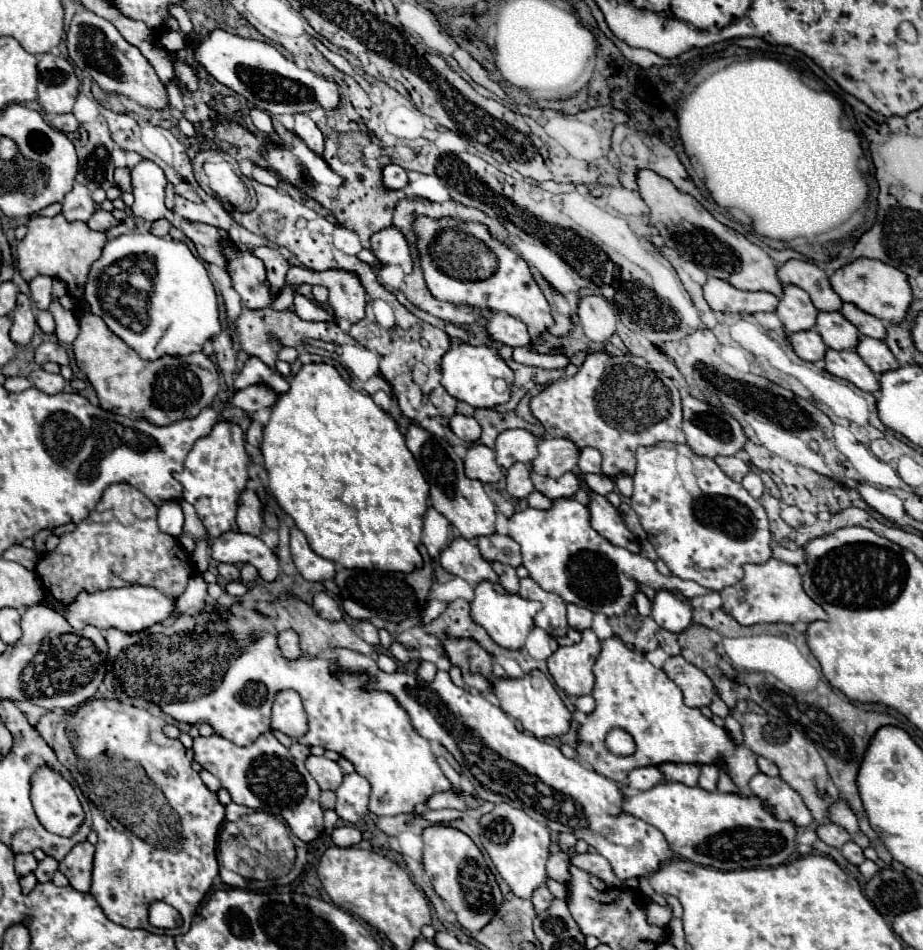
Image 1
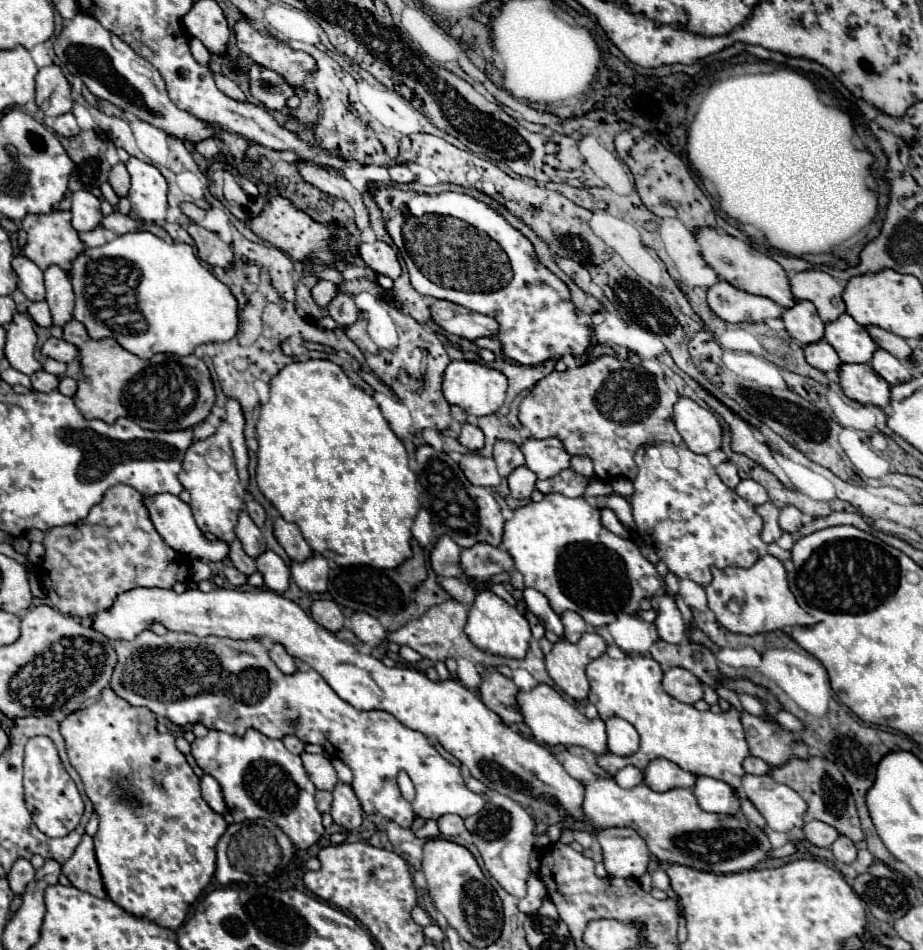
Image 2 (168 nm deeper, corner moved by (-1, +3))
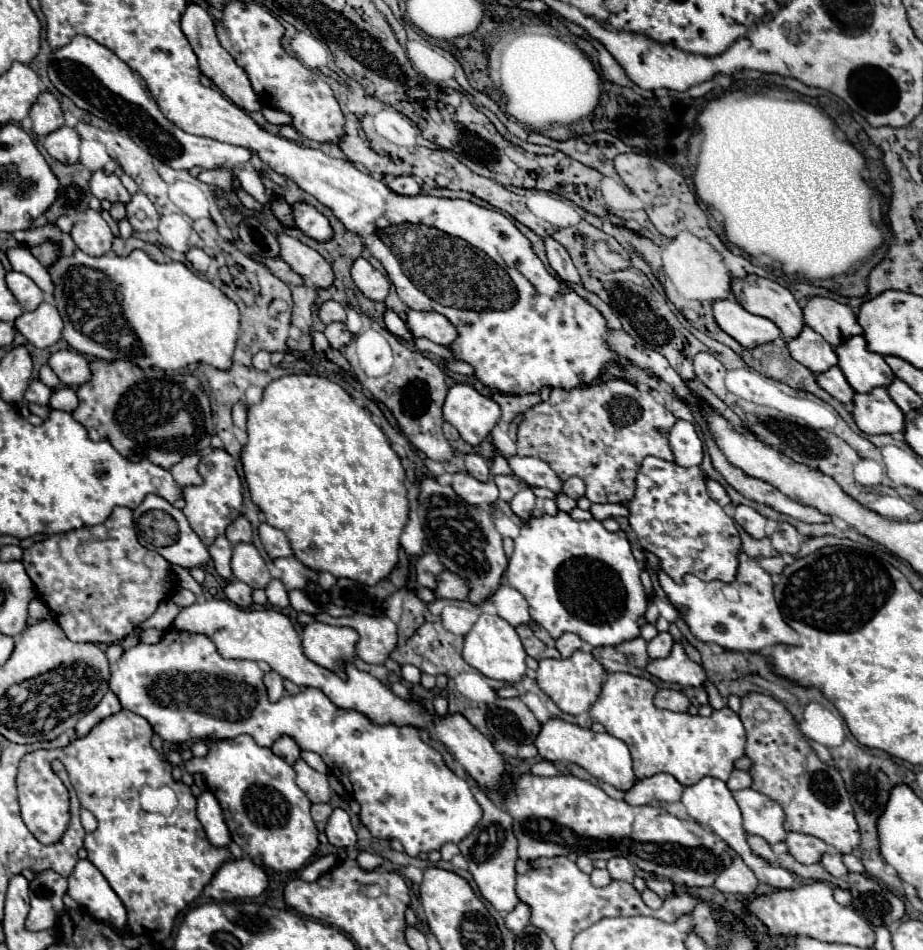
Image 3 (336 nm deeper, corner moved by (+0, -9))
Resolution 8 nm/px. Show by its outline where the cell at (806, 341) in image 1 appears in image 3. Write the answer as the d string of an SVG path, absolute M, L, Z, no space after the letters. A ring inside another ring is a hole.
M833 366L833 368L829 368L827 372L819 374L819 376L817 376L817 382L819 382L819 386L821 386L823 390L827 390L835 400L839 400L839 402L843 402L843 404L851 404L851 402L853 402L855 390L849 386L847 378L843 376L843 372L841 372L837 366Z

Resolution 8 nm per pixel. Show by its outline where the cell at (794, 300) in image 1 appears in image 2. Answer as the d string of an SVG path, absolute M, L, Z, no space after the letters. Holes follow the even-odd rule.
M796 300L792 308L782 312L788 334L800 344L812 344L824 338L824 322L818 318L818 310L812 302Z

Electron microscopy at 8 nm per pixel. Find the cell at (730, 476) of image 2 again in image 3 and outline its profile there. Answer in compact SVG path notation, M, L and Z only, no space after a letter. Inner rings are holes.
M707 480L707 494L709 494L709 498L713 498L721 508L725 508L727 504L731 504L725 488L723 488L719 482L715 482L715 480Z

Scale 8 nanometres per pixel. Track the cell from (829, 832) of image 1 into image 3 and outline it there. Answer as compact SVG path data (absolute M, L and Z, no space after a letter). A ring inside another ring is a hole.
M787 832L785 836L785 844L789 848L789 854L801 862L801 864L813 864L819 862L821 856L825 852L829 852L829 846L815 838L815 836L807 836L807 834L799 834L799 832Z

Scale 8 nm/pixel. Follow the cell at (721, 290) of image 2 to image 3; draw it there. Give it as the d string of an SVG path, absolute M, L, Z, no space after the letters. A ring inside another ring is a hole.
M735 300L713 302L713 314L721 330L735 338L747 350L773 342L781 336L781 330L771 320L747 312Z

